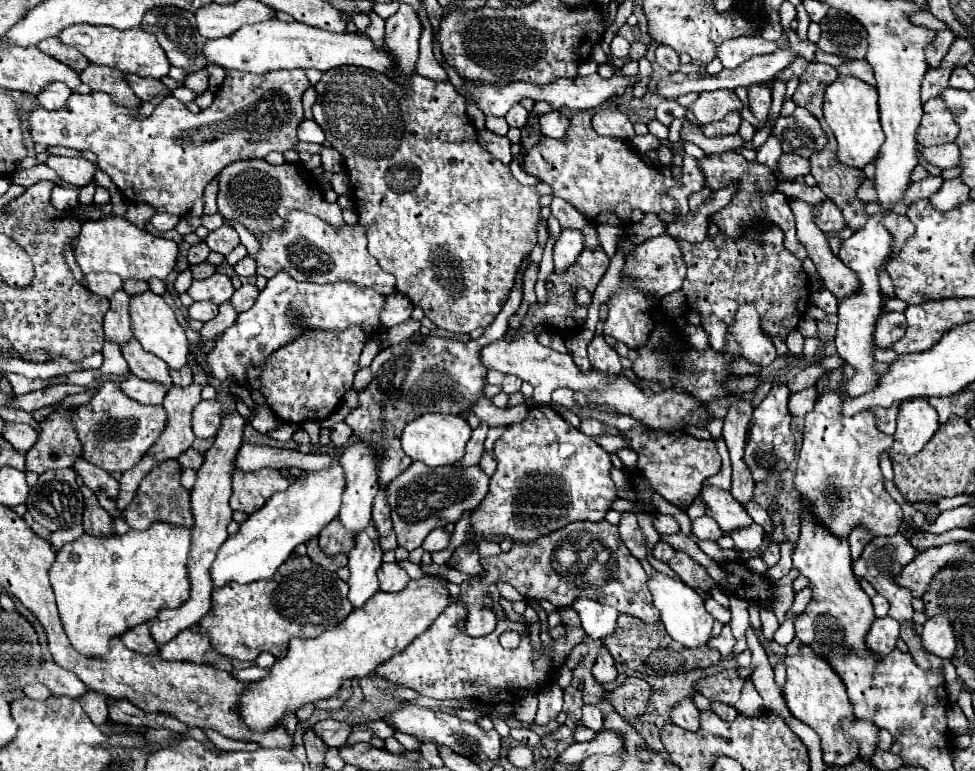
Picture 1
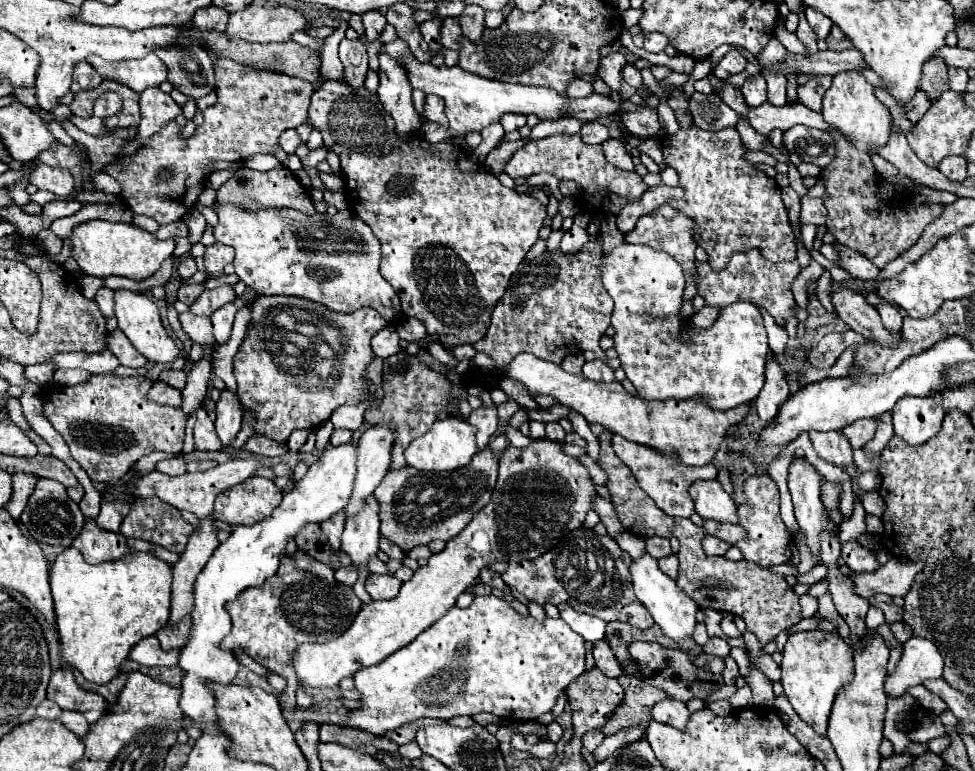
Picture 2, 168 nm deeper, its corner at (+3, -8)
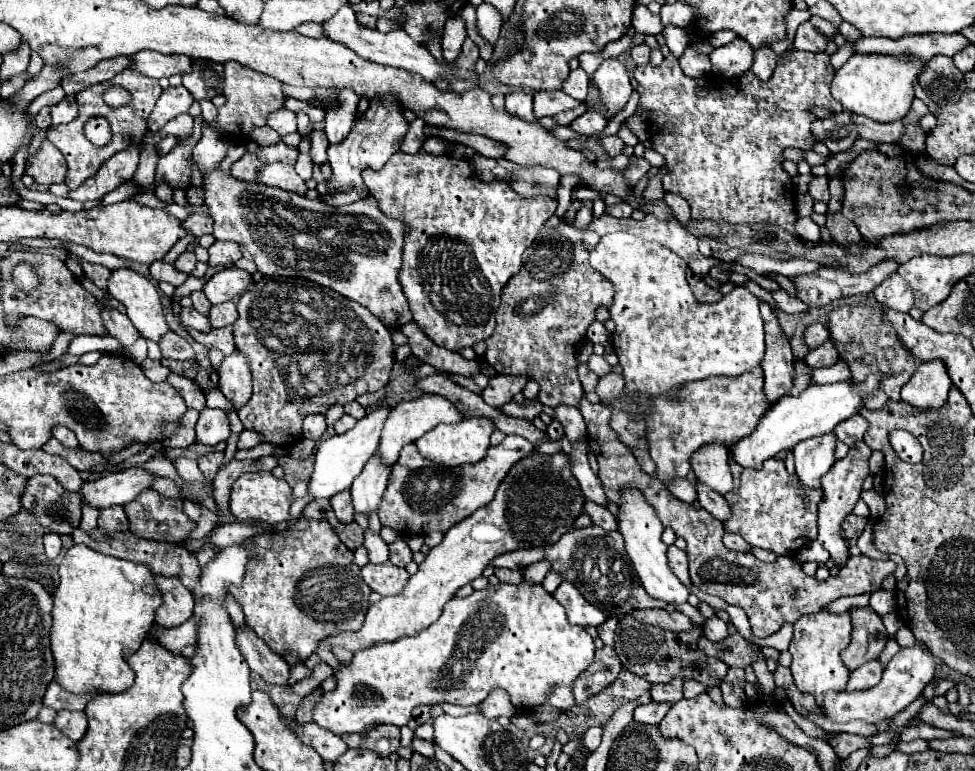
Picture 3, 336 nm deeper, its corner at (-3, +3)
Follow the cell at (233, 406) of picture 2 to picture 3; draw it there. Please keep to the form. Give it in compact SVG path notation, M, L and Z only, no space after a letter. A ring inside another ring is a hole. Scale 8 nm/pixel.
M234 351L234 355L228 355L220 365L220 385L218 389L224 393L224 397L236 407L244 407L252 395L252 379L246 359Z

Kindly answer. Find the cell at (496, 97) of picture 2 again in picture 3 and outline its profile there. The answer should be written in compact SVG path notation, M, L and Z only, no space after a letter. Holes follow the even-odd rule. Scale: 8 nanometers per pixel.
M340 7L338 13L328 19L324 25L324 31L326 31L326 37L350 47L352 51L356 51L360 57L364 59L370 59L374 63L382 63L382 65L390 65L390 67L400 67L400 69L406 69L408 73L416 73L420 75L424 81L428 83L434 83L436 79L446 79L450 83L450 91L454 93L464 93L464 91L470 91L470 89L478 89L480 87L480 75L474 75L470 79L460 79L454 75L454 69L456 69L456 63L450 63L450 61L438 61L432 57L432 53L416 43L404 29L396 29L396 31L390 31L390 33L380 33L376 29L362 29L358 23L356 23L356 17L354 17L354 11L352 7Z

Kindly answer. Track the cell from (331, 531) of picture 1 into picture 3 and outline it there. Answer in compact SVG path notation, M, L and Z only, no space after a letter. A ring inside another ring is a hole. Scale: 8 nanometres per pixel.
M342 491L330 499L330 505L338 517L340 523L352 523L354 521L354 509L350 503L350 491Z

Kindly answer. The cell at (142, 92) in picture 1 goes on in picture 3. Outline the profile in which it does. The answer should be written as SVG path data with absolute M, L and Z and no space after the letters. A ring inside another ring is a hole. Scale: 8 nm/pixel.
M182 85L164 89L154 111L148 117L148 129L150 131L162 129L170 119L174 119L180 113L186 113L192 103L194 103L194 97Z

